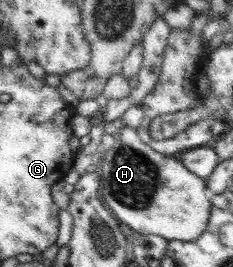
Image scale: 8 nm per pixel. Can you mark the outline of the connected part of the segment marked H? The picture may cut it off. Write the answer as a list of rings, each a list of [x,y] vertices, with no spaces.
[[[121,127],[117,129],[113,136],[113,147],[105,151],[105,157],[102,157],[99,165],[101,180],[101,189],[103,199],[107,207],[113,211],[116,219],[133,231],[143,236],[159,236],[168,241],[195,241],[203,235],[207,229],[209,214],[213,205],[209,200],[211,194],[208,191],[204,178],[195,175],[195,173],[185,168],[177,158],[159,154],[148,147],[139,139],[136,131],[132,128]]]

